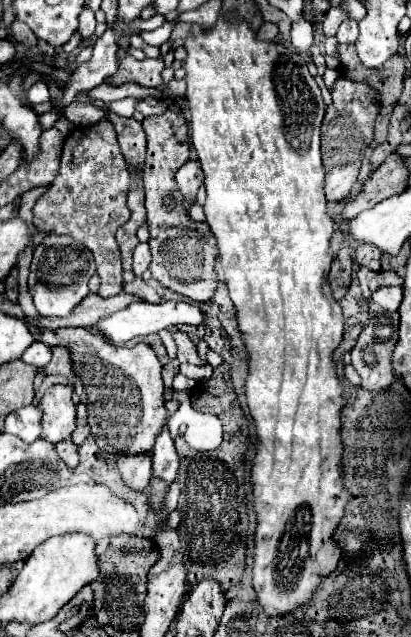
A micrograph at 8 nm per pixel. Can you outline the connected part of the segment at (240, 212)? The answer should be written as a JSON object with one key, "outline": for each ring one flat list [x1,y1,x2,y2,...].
{"outline":[[219,16,215,28,201,30,197,24,193,24,193,32,185,40,187,58,183,60,183,68,187,72,187,108,191,114,191,142,197,152,197,158,201,160,203,172,205,172,205,188,207,188,207,200,205,200,205,216,207,222,217,238,219,246,219,262,223,270,225,284,229,288,229,298,235,308,235,318,239,324,241,340,247,350,247,366,249,374,245,378,245,396,247,406,251,412,251,418,255,422,255,456,251,466,251,484,253,484,253,498,255,498,255,512,257,512,257,530,255,530,255,560,253,560,253,590,257,594,257,602,263,606,265,614,271,618,279,618,289,614,291,610,297,610,305,602,309,602,315,594,315,590,323,584,323,580,335,572,337,562,341,558,341,548,333,544,333,534,345,514,345,504,349,502,349,492,343,486,343,444,341,444,341,410,345,406,343,398,343,386,337,378,333,352,343,340,343,312,339,302,333,298,329,288,329,270,333,262,333,252,329,250,329,240,335,230,335,222,331,220,327,212,327,200,323,192,325,182,325,170,321,162,321,150,319,150,319,128,325,114,325,104,319,92,319,86,315,78,307,70,307,58,295,58,291,48,279,42,259,42,255,38,255,32,251,26,243,20,229,22,225,16]]}

